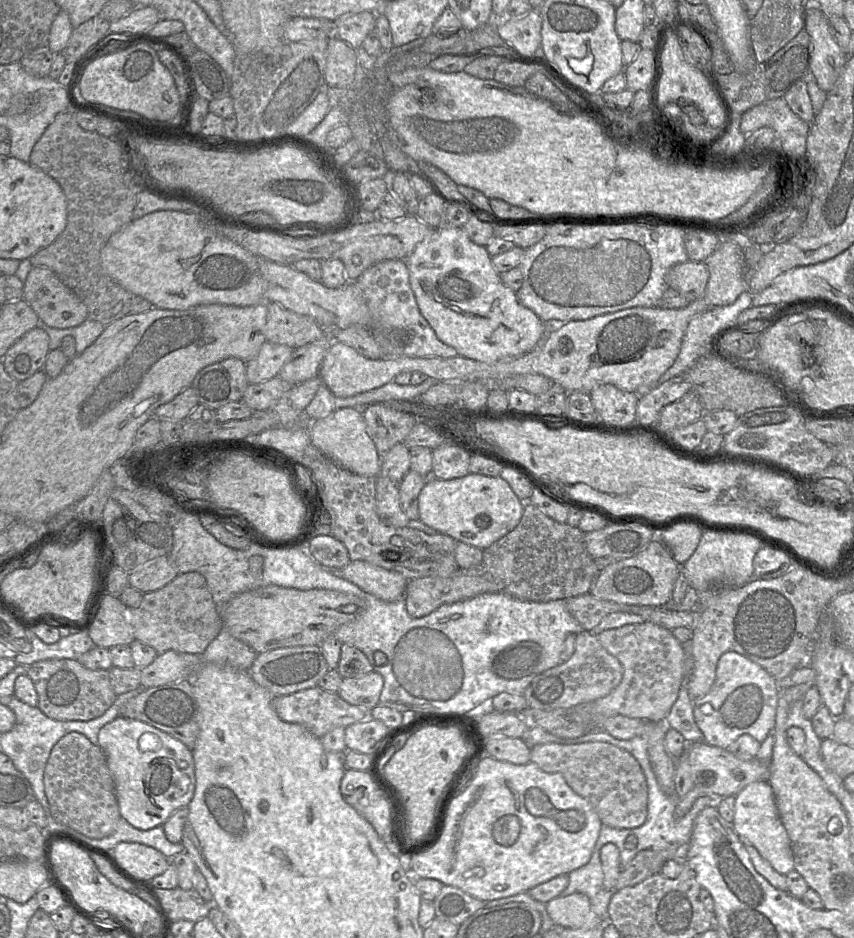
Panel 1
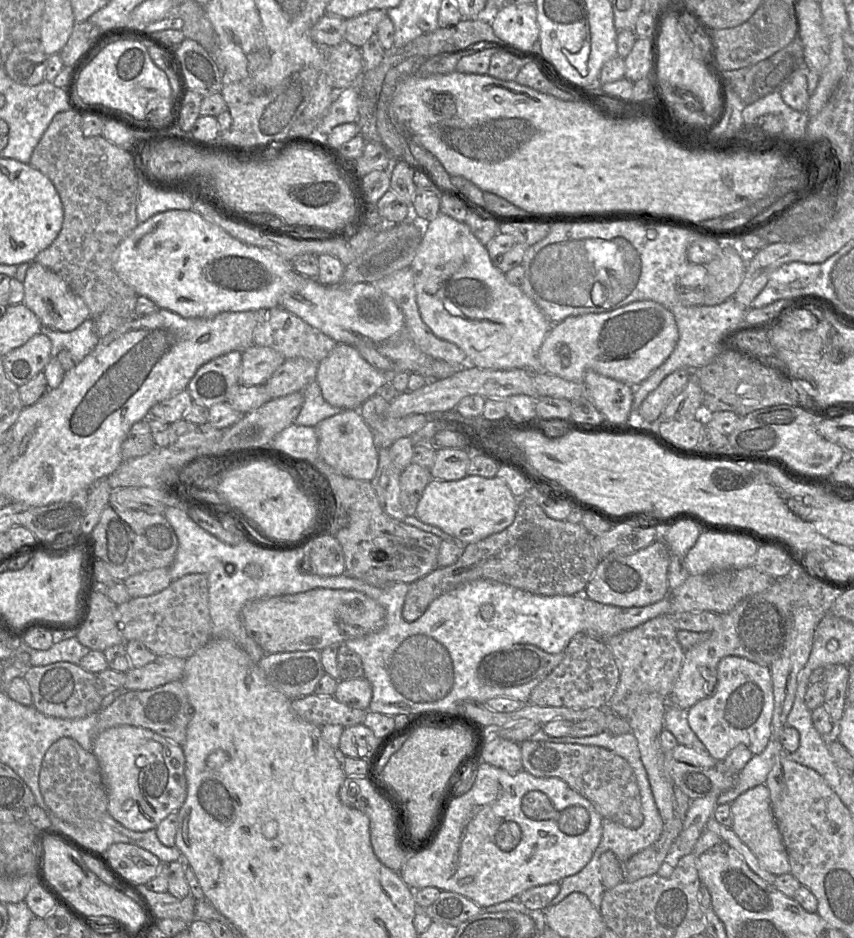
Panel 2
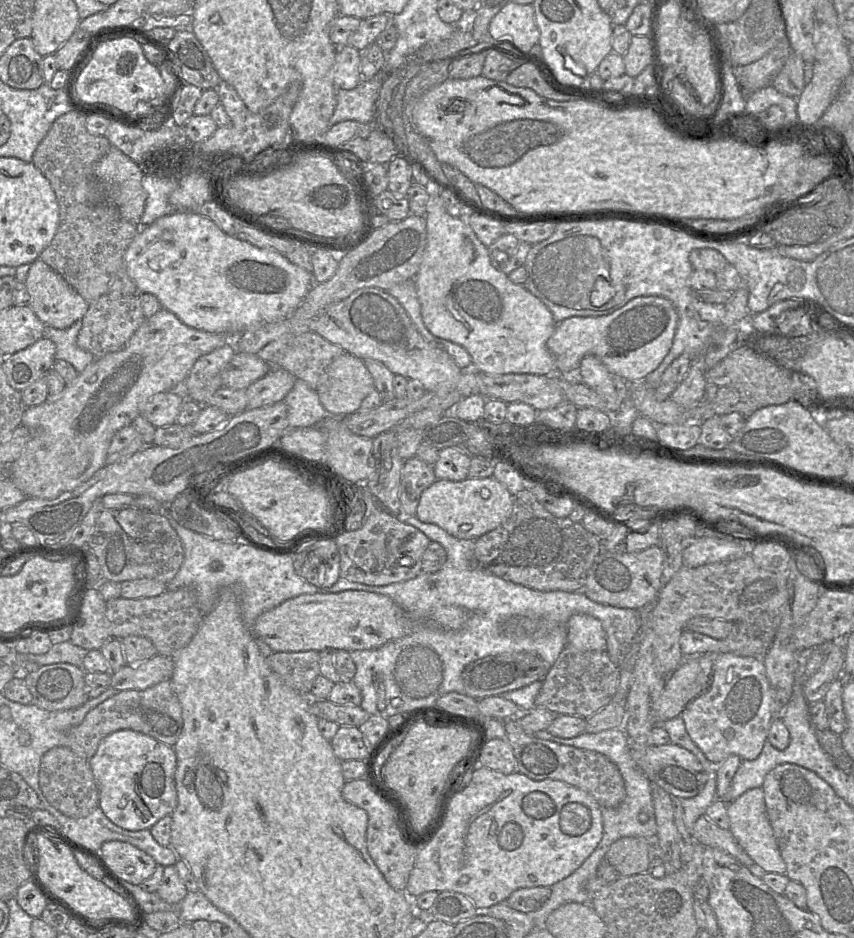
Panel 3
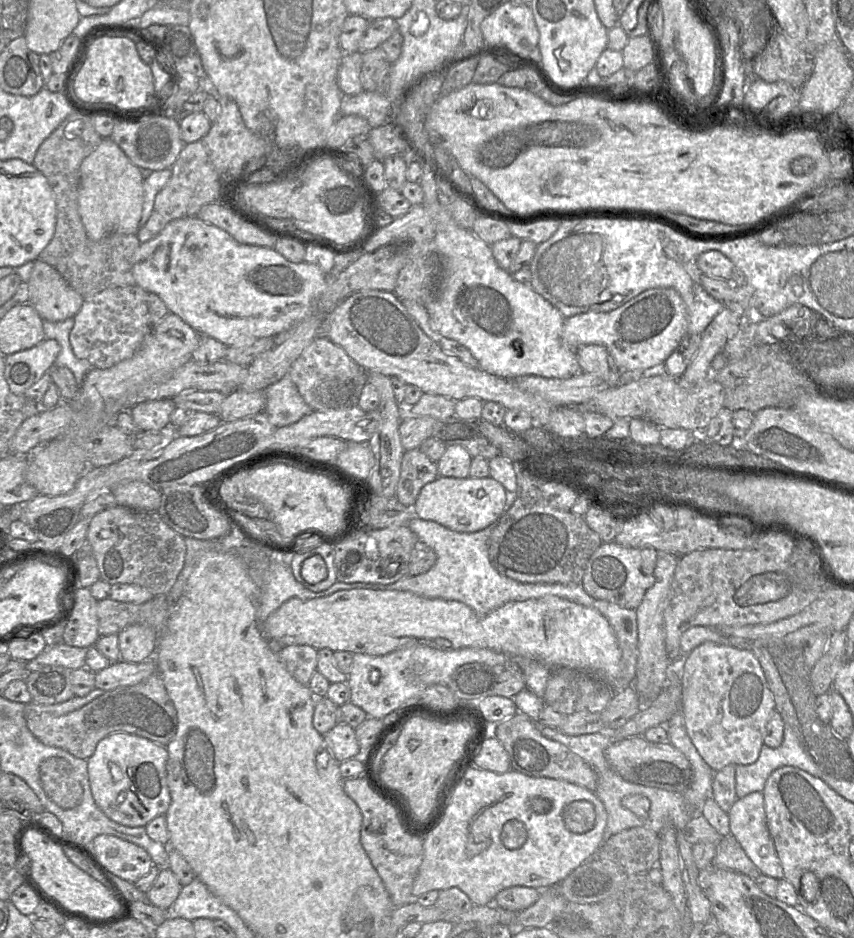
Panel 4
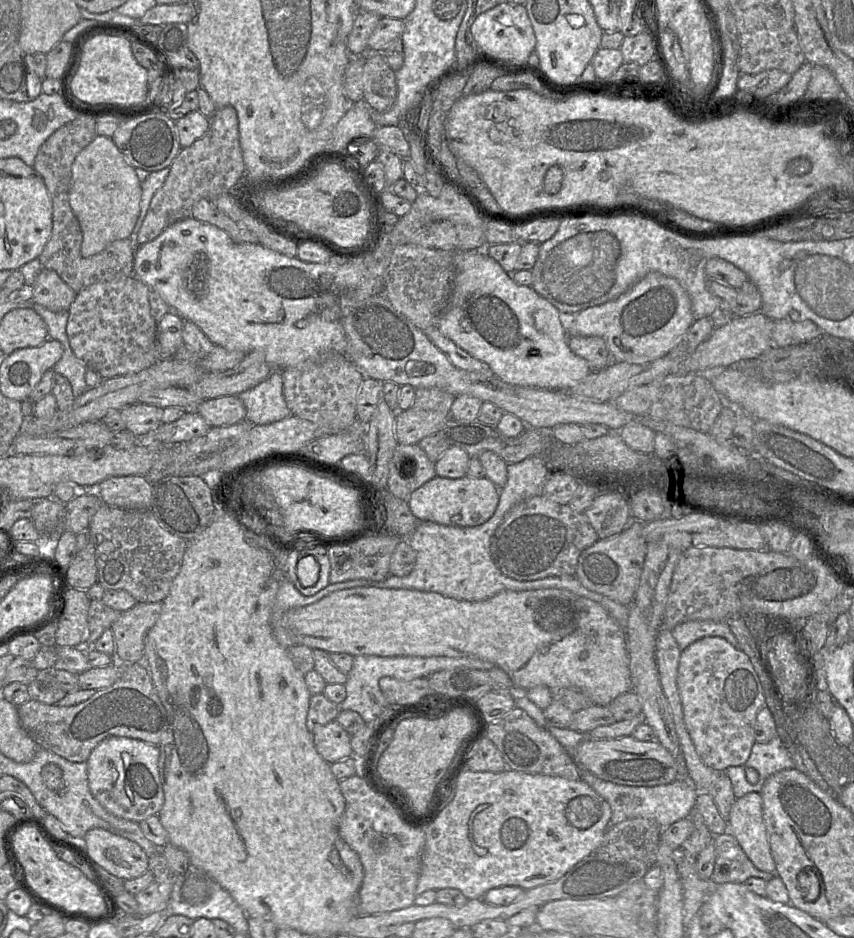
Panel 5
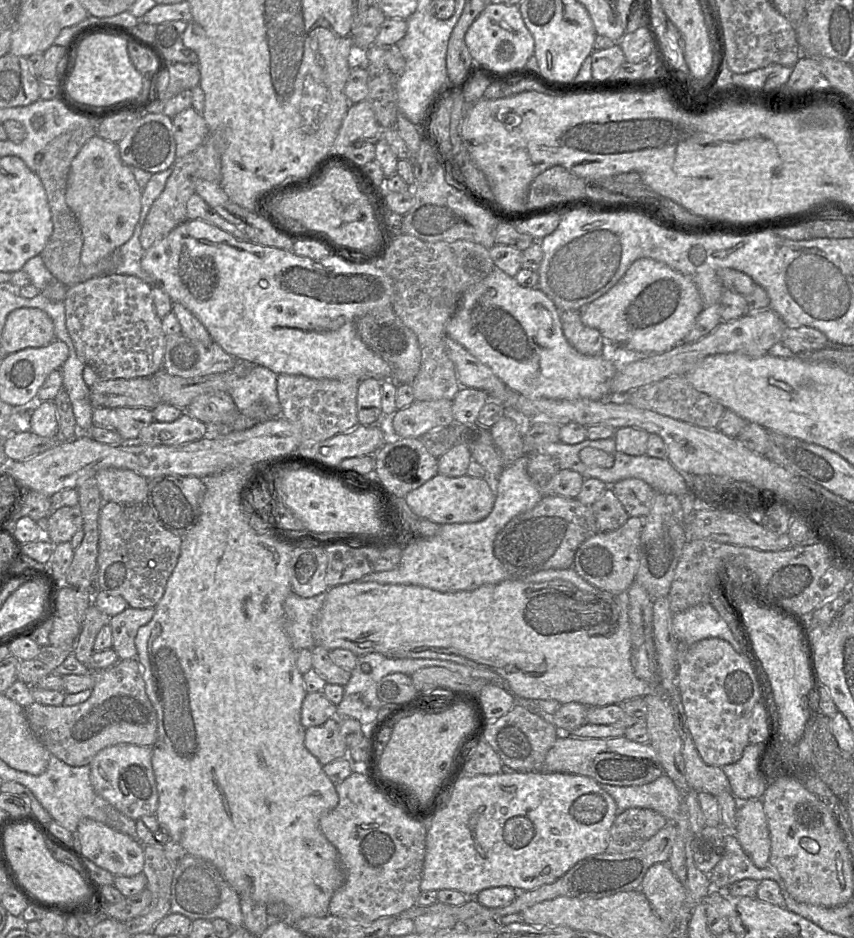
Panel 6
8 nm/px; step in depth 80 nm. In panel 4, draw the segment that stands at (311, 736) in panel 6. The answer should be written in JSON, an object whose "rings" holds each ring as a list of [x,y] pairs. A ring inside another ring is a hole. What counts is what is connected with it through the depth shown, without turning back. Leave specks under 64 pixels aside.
{"rings":[[[336,724],[329,732],[322,736],[327,747],[339,762],[362,756],[355,729],[351,726]]]}

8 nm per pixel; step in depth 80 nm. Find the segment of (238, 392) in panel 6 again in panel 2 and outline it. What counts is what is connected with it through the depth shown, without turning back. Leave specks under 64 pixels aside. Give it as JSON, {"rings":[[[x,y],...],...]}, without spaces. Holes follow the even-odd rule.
{"rings":[[[316,381],[308,383],[301,391],[304,402],[294,423],[302,426],[315,427],[322,420],[334,416],[343,409],[330,405],[322,396]]]}

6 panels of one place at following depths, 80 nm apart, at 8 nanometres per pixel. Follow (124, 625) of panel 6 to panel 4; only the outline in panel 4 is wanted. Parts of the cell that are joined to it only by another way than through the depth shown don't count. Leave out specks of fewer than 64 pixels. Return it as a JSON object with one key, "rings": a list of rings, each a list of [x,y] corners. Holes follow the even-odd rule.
{"rings":[[[131,625],[117,634],[120,660],[140,663],[153,658],[157,646],[157,634],[146,625]]]}

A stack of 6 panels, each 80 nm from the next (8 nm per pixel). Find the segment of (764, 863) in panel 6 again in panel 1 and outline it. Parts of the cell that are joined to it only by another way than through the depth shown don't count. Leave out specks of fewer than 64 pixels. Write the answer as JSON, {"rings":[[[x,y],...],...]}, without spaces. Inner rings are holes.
{"rings":[[[767,780],[752,782],[734,797],[733,829],[743,844],[752,845],[770,866],[786,875],[794,870],[793,854],[789,837],[783,826],[773,790]]]}

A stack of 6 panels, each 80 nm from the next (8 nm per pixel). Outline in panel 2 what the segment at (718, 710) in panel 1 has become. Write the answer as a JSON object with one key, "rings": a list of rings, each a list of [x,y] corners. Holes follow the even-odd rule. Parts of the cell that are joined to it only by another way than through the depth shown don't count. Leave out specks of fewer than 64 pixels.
{"rings":[[[726,656],[717,666],[717,684],[714,693],[688,709],[688,724],[705,747],[708,754],[722,761],[739,744],[744,744],[753,755],[760,754],[771,738],[774,708],[773,687],[769,667],[738,656]]]}

